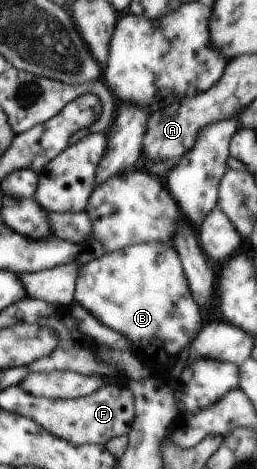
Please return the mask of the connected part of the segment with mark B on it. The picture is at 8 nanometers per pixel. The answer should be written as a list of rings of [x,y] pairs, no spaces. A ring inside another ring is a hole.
[[[152,242],[152,244],[136,244],[136,246],[130,246],[130,248],[124,248],[122,252],[118,250],[118,252],[111,252],[111,253],[104,253],[101,257],[98,257],[97,259],[93,259],[92,261],[85,261],[82,266],[79,266],[79,275],[76,281],[75,286],[75,294],[74,294],[74,302],[76,304],[80,305],[81,307],[84,307],[88,312],[91,312],[100,322],[103,322],[108,328],[111,328],[112,330],[115,330],[116,332],[122,333],[130,342],[132,345],[134,345],[134,350],[139,351],[139,349],[136,349],[135,346],[140,346],[142,342],[152,342],[152,340],[156,340],[156,338],[160,338],[162,342],[164,342],[164,346],[166,346],[166,352],[170,354],[170,356],[174,356],[174,352],[177,352],[177,350],[174,350],[174,346],[178,346],[178,350],[183,351],[187,347],[191,345],[192,342],[194,342],[196,335],[201,331],[201,328],[204,326],[205,322],[205,316],[204,314],[201,314],[201,308],[199,307],[199,304],[195,304],[194,297],[192,296],[192,293],[189,289],[189,284],[179,257],[179,254],[176,252],[175,248],[170,248],[170,246],[166,246],[166,244],[158,244],[158,242]]]

